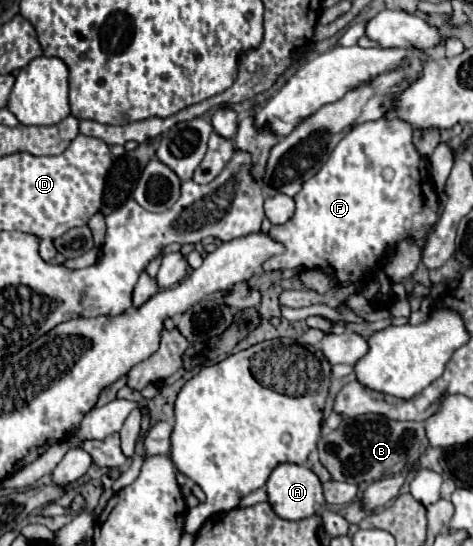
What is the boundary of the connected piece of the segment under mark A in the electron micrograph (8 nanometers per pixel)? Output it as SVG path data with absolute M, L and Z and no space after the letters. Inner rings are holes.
M279 464L267 480L267 494L275 514L285 520L303 520L325 508L319 478L299 464Z

